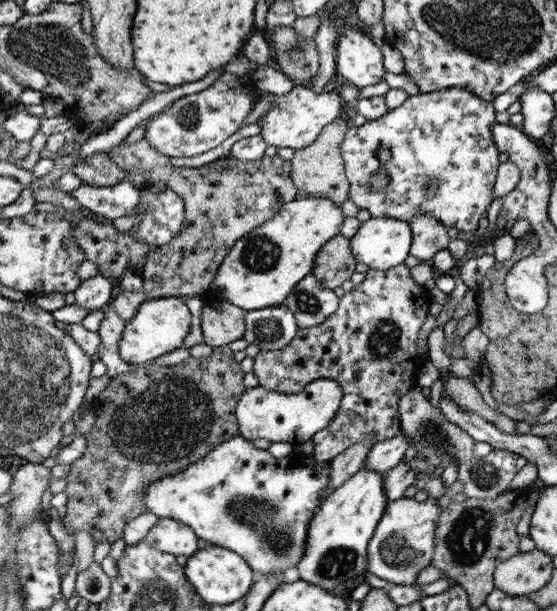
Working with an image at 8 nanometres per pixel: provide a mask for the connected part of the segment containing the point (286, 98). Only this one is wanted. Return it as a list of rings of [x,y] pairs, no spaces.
[[[296,85],[288,95],[278,95],[275,106],[271,106],[255,123],[261,126],[260,134],[266,144],[297,151],[316,142],[324,128],[336,122],[344,109],[345,99],[343,95],[334,92],[315,94],[310,85]]]

